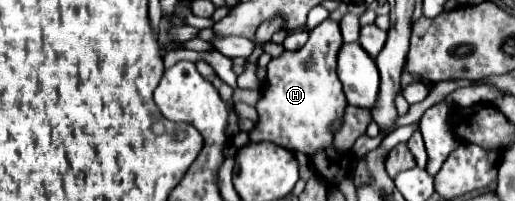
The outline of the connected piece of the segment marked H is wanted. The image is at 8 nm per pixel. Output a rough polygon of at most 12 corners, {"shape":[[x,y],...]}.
{"shape":[[340,25],[268,63],[254,143],[306,153],[332,185],[350,173],[332,121]]}

